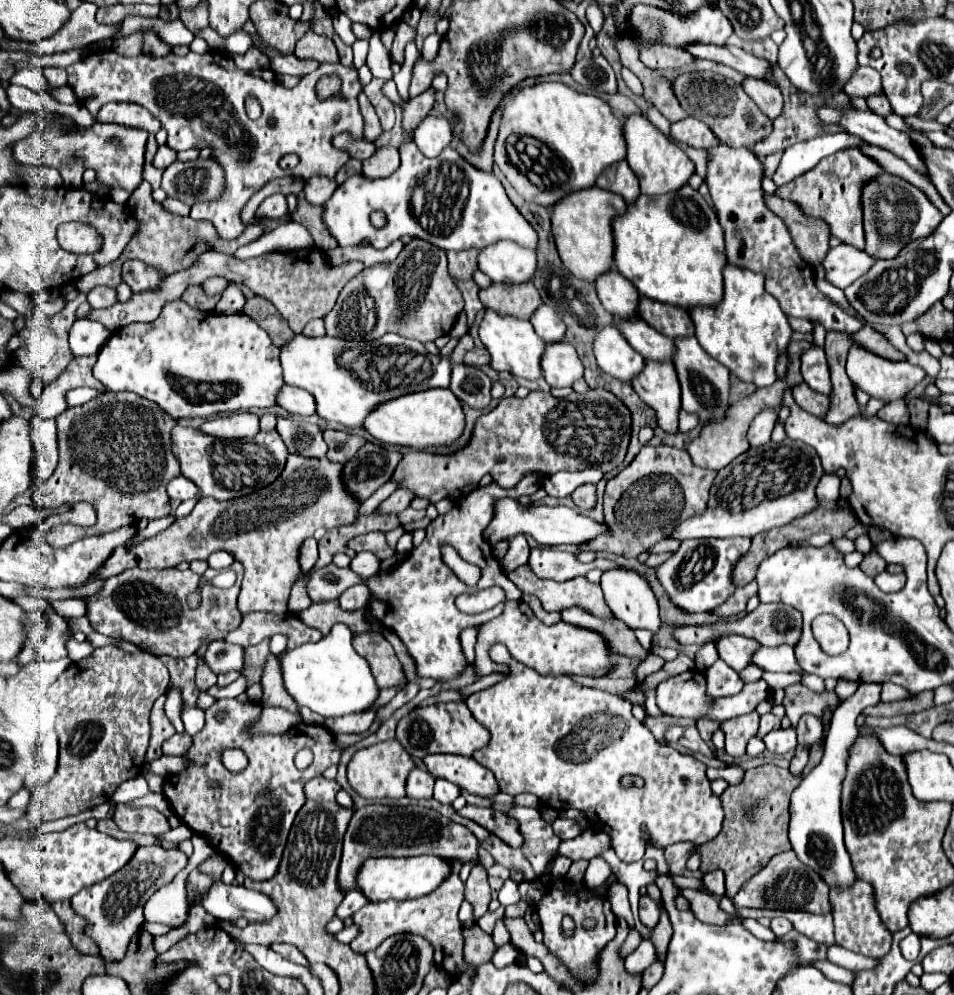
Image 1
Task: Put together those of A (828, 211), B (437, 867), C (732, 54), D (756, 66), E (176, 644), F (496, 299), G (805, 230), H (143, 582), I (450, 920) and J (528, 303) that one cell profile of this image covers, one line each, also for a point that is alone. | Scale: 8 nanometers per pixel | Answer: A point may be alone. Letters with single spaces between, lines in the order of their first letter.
A
B
C D
E H
F J
G
I

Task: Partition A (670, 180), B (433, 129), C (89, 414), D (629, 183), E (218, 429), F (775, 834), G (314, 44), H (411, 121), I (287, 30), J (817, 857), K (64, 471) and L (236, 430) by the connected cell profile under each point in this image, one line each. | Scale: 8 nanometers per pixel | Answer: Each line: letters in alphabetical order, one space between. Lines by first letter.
A
B
C K
D
E L
F
G
H
I
J

